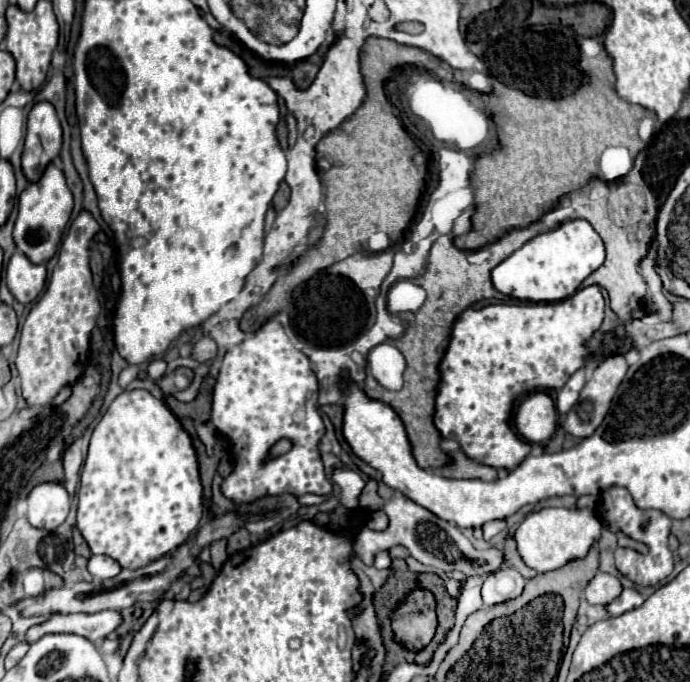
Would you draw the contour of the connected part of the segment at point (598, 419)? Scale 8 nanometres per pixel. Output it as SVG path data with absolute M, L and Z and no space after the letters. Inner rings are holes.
M611 354L609 358L605 358L591 374L589 382L585 384L585 388L581 390L581 396L579 396L579 402L573 406L573 410L567 414L567 420L563 424L563 428L571 434L571 436L577 436L577 438L587 438L595 432L595 428L603 422L605 414L609 412L609 406L611 406L611 398L615 396L623 376L627 374L627 362L625 362L625 356L623 354Z

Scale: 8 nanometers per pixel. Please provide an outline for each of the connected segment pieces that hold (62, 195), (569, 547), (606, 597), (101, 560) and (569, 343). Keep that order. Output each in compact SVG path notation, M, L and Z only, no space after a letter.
M53 162L45 168L43 176L29 184L21 194L19 194L19 212L13 228L13 238L17 248L33 262L33 264L43 264L47 262L63 236L63 230L71 218L73 210L73 194L67 188L63 170L59 170Z
M541 508L529 514L519 524L519 528L513 532L513 538L517 542L517 552L521 560L529 568L533 568L535 572L549 572L565 566L569 560L583 558L589 552L589 548L599 540L601 528L603 528L601 520L591 508L583 508L583 510Z
M597 572L595 578L589 580L589 584L583 588L583 594L589 604L609 604L619 596L621 590L621 582L615 576Z
M91 556L89 558L89 572L95 580L109 580L121 572L121 566L117 560L113 560L109 556Z
M597 284L585 286L567 300L549 304L489 304L479 310L463 310L451 326L449 346L439 362L441 380L435 396L435 428L441 438L459 442L467 458L493 466L513 470L531 452L531 444L515 436L511 428L511 412L515 402L535 390L561 390L573 372L587 364L591 356L587 342L603 322L603 294Z

